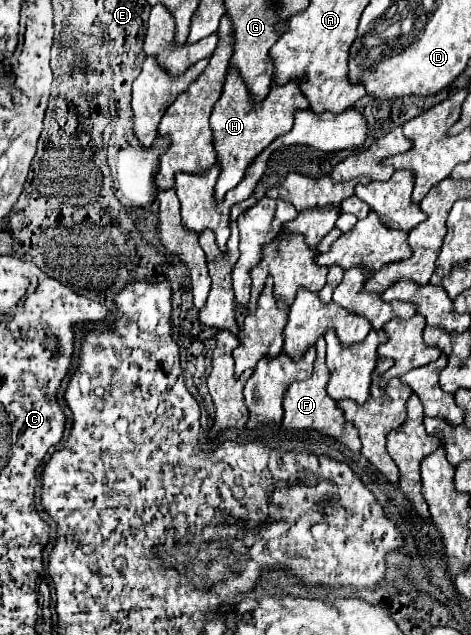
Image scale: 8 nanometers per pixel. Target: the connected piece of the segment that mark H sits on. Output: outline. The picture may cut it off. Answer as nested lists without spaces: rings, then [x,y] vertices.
[[[234,66],[228,68],[224,92],[220,100],[216,102],[214,112],[210,116],[210,126],[214,132],[214,148],[218,152],[218,162],[222,164],[222,172],[218,176],[216,194],[214,194],[218,202],[222,202],[224,194],[232,190],[244,178],[246,168],[252,164],[252,160],[272,140],[276,140],[280,134],[292,128],[292,116],[298,108],[308,108],[308,100],[304,92],[300,90],[300,80],[274,84],[262,102],[254,102],[244,80],[240,78],[240,72]]]

